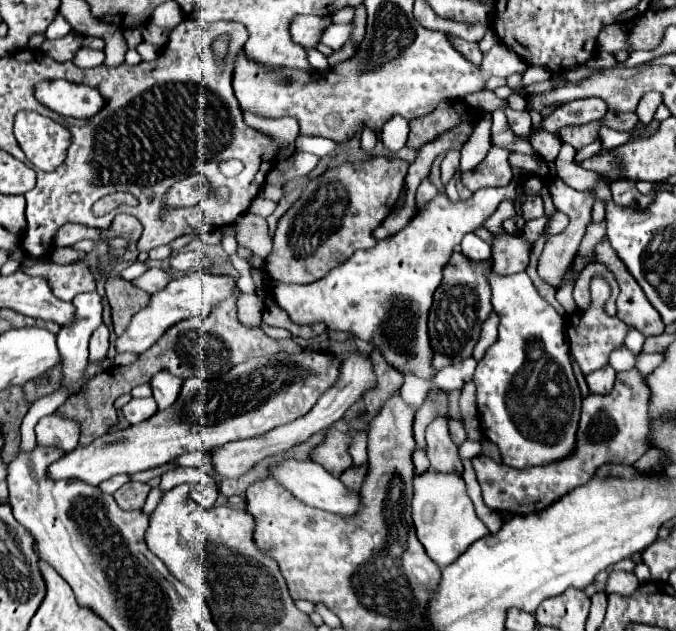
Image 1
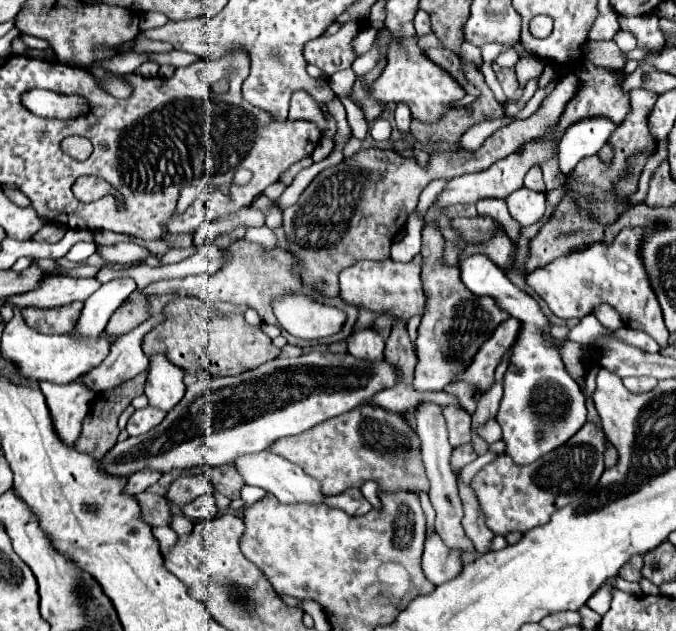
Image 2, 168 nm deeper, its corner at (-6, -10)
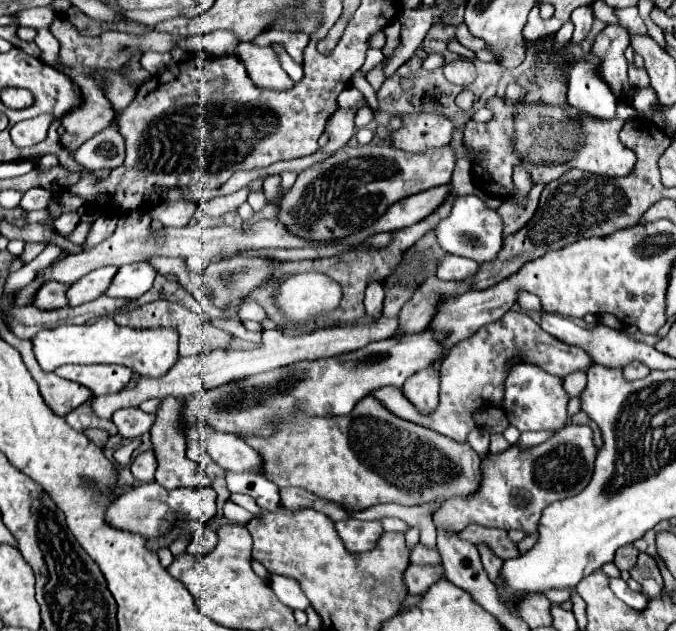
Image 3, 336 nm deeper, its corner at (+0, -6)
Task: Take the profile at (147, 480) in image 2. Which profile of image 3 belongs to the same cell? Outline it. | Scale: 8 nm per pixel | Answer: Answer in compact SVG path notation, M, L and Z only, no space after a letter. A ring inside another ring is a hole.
M146 450L142 454L138 454L132 462L132 474L136 480L140 482L152 482L154 480L154 472L156 472L156 456L154 456L154 450Z

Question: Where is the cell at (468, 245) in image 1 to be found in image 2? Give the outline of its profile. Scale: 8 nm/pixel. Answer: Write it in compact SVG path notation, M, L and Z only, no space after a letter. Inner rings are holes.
M474 254L460 262L462 282L472 294L492 296L504 312L520 322L520 332L512 344L512 356L504 374L504 396L498 408L496 422L502 428L506 454L518 466L532 464L544 454L566 444L586 422L584 396L572 376L566 372L560 348L550 336L550 320L540 304L518 288L488 256Z

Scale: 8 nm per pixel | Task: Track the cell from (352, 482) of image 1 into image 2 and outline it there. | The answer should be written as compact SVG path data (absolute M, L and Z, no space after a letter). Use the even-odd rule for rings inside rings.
M348 488L346 492L342 492L338 496L330 496L326 500L326 504L332 508L342 508L350 516L362 516L372 510L370 502L362 496L362 492L358 488Z

